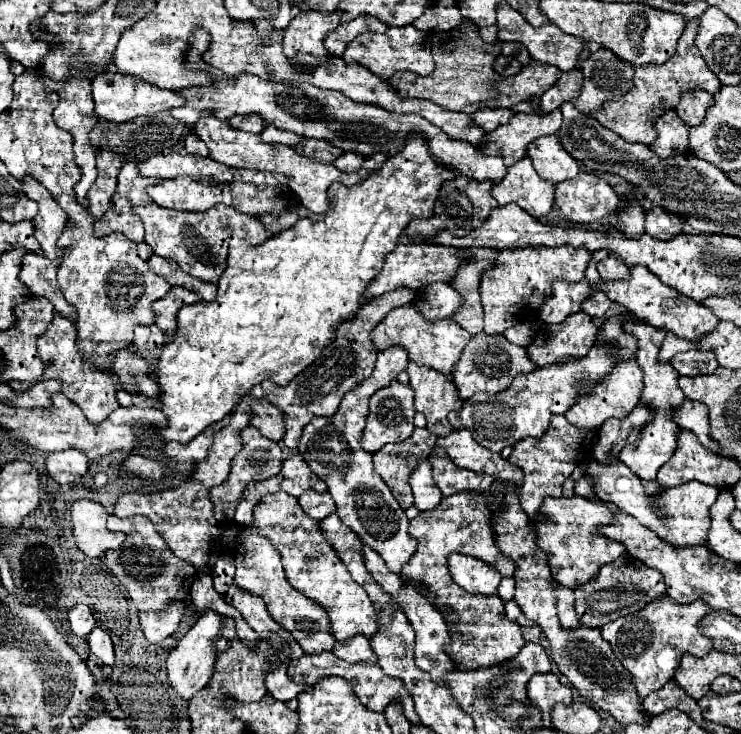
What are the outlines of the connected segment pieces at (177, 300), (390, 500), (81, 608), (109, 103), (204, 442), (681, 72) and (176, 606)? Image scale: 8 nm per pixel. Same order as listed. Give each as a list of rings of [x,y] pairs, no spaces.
[[[171,288],[163,298],[155,300],[151,304],[151,310],[155,312],[155,324],[163,332],[175,332],[179,308],[185,304],[195,304],[195,302],[199,302],[199,296],[191,294],[191,290]]]
[[[391,346],[379,352],[371,378],[363,380],[355,390],[343,396],[335,416],[313,418],[303,428],[303,436],[299,440],[299,452],[303,454],[305,462],[319,478],[327,482],[329,494],[335,500],[337,516],[341,518],[341,522],[349,530],[359,534],[359,538],[367,542],[375,552],[379,552],[387,568],[395,574],[399,574],[403,564],[407,564],[407,560],[413,556],[413,552],[417,550],[417,542],[411,540],[411,536],[407,534],[409,520],[405,516],[405,510],[399,506],[389,486],[373,470],[373,454],[365,452],[359,440],[367,420],[369,398],[379,388],[391,384],[397,378],[397,374],[407,368],[407,362],[407,352],[403,352],[399,346]]]
[[[75,604],[73,608],[69,608],[67,616],[69,616],[71,632],[75,636],[87,636],[95,628],[95,618],[85,604]]]
[[[107,72],[93,82],[93,100],[95,112],[99,118],[109,122],[129,122],[139,116],[153,116],[163,110],[171,110],[175,106],[183,106],[183,98],[173,90],[161,90],[147,82],[139,82],[135,78],[121,78],[121,74]]]
[[[205,428],[201,436],[193,438],[189,444],[175,444],[169,442],[165,444],[165,454],[167,458],[173,458],[177,462],[201,462],[203,458],[207,458],[207,446],[211,446],[211,438],[213,438],[213,428]]]
[[[699,18],[692,20],[685,26],[683,36],[677,42],[677,52],[661,66],[639,66],[633,76],[633,88],[623,94],[621,98],[607,100],[603,104],[603,110],[591,112],[591,116],[603,124],[605,128],[613,130],[627,142],[641,142],[641,144],[651,144],[655,140],[655,128],[653,120],[661,114],[665,114],[669,108],[675,108],[681,92],[693,90],[693,88],[703,88],[709,94],[715,94],[721,88],[721,82],[707,70],[707,64],[703,62],[699,50],[695,50],[693,38],[697,35]]]
[[[171,602],[161,612],[139,612],[139,622],[145,638],[153,644],[169,638],[177,630],[183,612],[185,612],[183,602]]]

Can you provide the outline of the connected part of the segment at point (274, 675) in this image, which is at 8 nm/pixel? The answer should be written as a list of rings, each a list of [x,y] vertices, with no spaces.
[[[285,664],[271,668],[271,672],[265,674],[265,684],[267,684],[269,694],[273,694],[273,698],[277,698],[281,702],[289,702],[291,698],[297,698],[305,690],[305,686],[299,686],[289,680]]]

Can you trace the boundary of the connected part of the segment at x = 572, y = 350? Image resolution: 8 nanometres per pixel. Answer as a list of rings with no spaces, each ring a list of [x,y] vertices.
[[[571,314],[567,322],[557,326],[543,326],[533,334],[533,342],[527,346],[531,362],[539,368],[549,364],[561,364],[571,358],[585,358],[595,344],[597,326],[583,314]]]

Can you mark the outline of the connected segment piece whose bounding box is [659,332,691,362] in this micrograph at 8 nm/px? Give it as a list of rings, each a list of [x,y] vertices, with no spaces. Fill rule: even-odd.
[[[667,332],[667,338],[661,346],[661,352],[659,352],[659,358],[663,362],[667,362],[671,356],[675,356],[677,352],[687,352],[691,348],[691,342],[683,342],[681,338],[673,338],[671,332]]]

